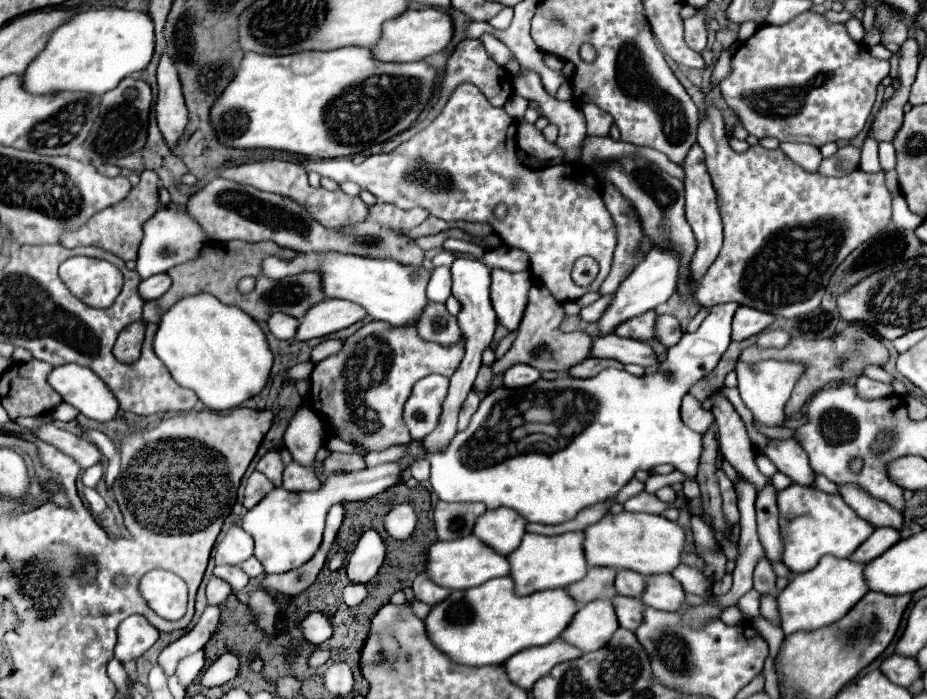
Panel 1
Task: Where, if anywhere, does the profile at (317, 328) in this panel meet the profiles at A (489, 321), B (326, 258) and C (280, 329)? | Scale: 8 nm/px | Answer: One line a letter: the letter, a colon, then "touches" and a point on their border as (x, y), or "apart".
A: apart
B: touches (351, 301)
C: touches (297, 327)

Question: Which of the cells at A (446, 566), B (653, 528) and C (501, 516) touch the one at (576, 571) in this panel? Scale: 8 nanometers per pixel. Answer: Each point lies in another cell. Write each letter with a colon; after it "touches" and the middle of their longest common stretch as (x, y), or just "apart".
A: touches (508, 565)
B: touches (583, 549)
C: touches (518, 545)

